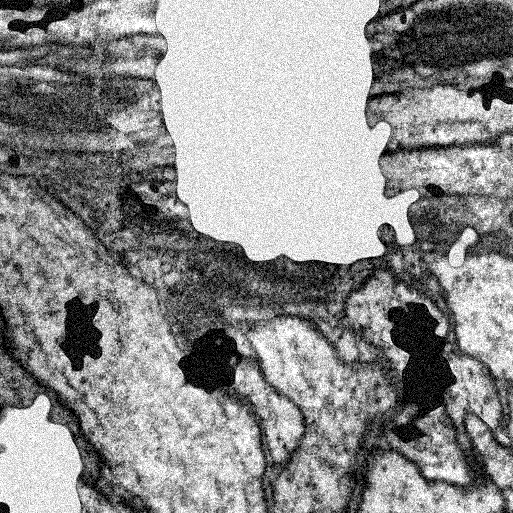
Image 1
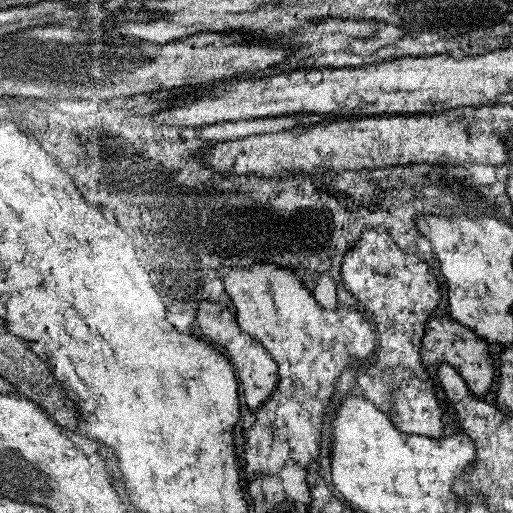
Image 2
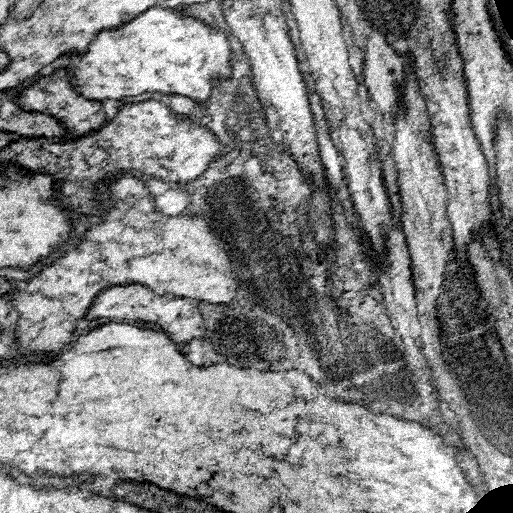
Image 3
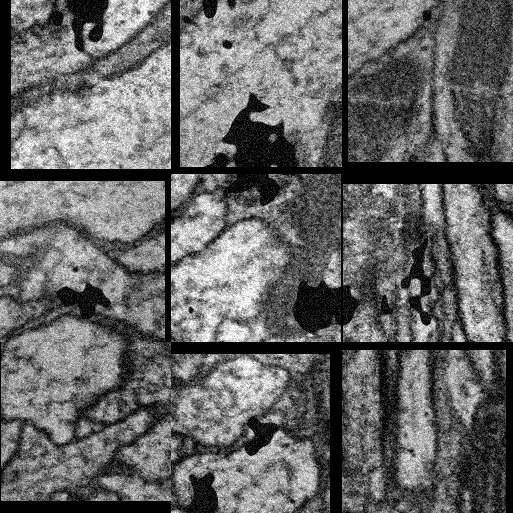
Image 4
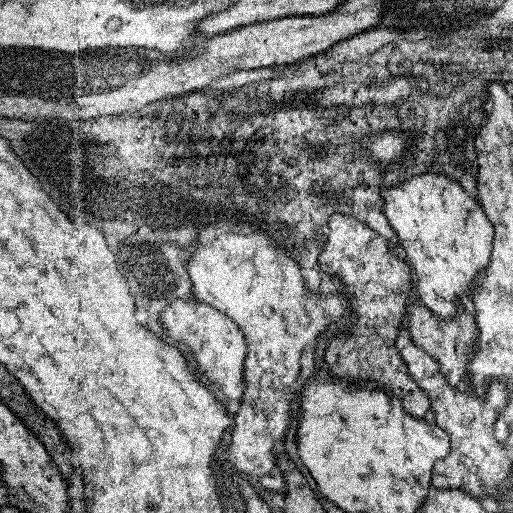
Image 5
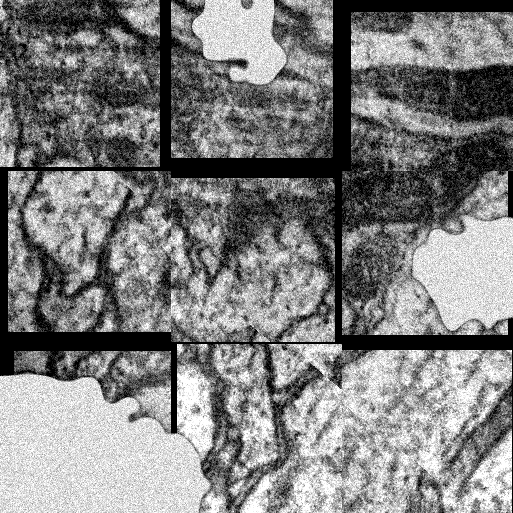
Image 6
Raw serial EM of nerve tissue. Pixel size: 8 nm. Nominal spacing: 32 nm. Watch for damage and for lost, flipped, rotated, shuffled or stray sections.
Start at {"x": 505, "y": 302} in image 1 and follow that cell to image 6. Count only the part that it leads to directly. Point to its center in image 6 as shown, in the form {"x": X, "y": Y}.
{"x": 74, "y": 206}

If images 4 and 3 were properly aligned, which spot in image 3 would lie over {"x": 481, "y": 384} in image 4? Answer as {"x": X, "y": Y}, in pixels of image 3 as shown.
{"x": 399, "y": 63}

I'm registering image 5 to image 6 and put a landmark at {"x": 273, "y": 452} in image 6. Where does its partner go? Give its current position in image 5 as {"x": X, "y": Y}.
{"x": 237, "y": 459}

